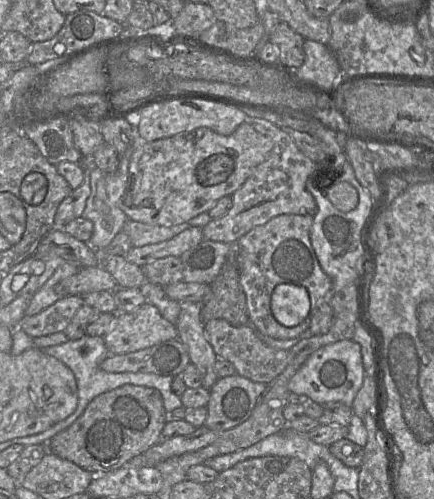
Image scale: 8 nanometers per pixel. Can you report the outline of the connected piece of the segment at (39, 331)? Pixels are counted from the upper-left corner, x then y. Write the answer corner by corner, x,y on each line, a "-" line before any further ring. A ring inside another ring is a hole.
67,295
37,314
25,315
19,327
32,338
64,332
83,303
81,296

